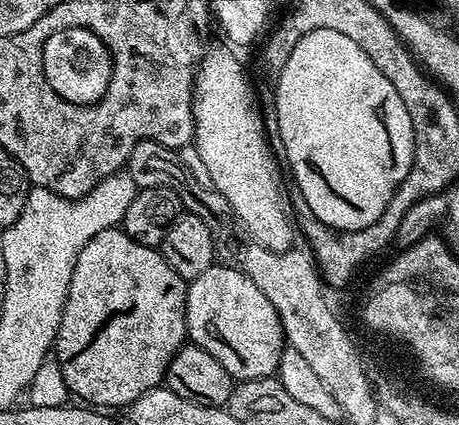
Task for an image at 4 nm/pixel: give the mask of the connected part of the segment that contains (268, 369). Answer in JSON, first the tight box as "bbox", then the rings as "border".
{"bbox":[186,263,284,381],"border":[[[216,263],[204,271],[204,275],[189,282],[186,290],[186,331],[193,344],[220,359],[230,376],[238,381],[257,381],[260,377],[269,377],[278,372],[278,361],[284,350],[282,324],[264,291],[260,291],[260,287],[256,287],[256,283],[252,283],[241,268],[229,269],[222,263]]]}

